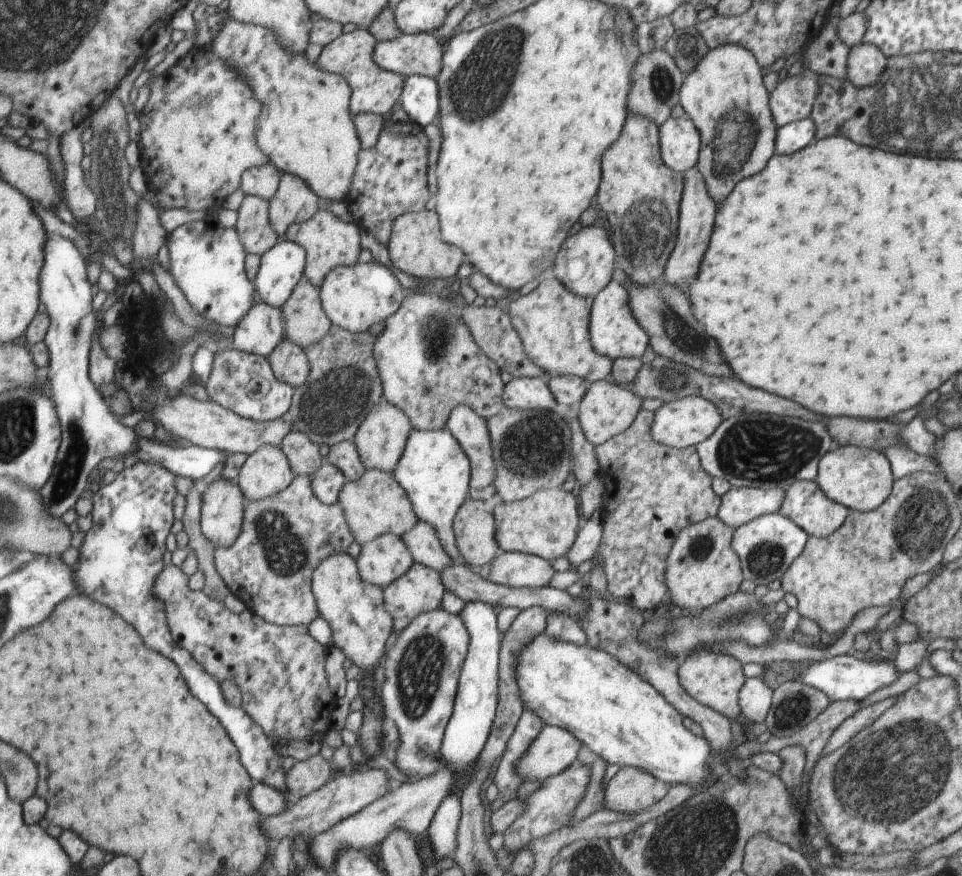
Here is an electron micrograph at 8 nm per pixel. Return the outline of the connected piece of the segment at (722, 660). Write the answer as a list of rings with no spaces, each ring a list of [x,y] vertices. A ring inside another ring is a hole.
[[[719,651],[689,653],[679,662],[677,676],[681,688],[699,704],[714,710],[728,719],[740,719],[738,692],[745,677],[741,673],[741,663],[735,657]]]

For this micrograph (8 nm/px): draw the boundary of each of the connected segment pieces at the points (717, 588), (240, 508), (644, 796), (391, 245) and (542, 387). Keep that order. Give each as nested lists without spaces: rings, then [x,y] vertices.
[[[716,516],[680,530],[668,554],[664,572],[668,587],[666,600],[677,610],[696,614],[738,591],[742,570],[739,568],[739,556],[732,549],[733,536],[735,530]]]
[[[219,477],[209,483],[203,490],[202,529],[205,536],[212,540],[217,547],[230,547],[240,537],[244,528],[244,510],[248,503],[244,491],[239,484]]]
[[[622,766],[606,783],[604,808],[620,813],[639,813],[667,796],[668,783],[637,767]]]
[[[420,210],[397,217],[392,222],[391,236],[388,238],[386,248],[393,268],[417,279],[453,276],[463,256],[459,248],[445,243],[440,237],[439,216],[435,210]]]
[[[513,377],[505,384],[504,403],[515,410],[551,410],[557,407],[547,381],[539,377]]]

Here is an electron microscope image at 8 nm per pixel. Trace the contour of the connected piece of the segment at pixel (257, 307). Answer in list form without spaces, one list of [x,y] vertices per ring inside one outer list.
[[[258,300],[235,327],[232,345],[245,352],[267,357],[286,334],[283,310]]]

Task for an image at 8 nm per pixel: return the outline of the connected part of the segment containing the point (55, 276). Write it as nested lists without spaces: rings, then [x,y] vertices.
[[[49,235],[48,243],[46,244],[46,263],[40,279],[42,302],[46,306],[46,312],[49,313],[52,322],[45,340],[49,350],[49,368],[46,370],[48,374],[47,388],[49,388],[51,399],[55,402],[56,412],[59,415],[62,426],[62,443],[56,462],[56,469],[53,470],[52,477],[47,481],[47,484],[40,490],[40,498],[47,515],[61,519],[66,512],[74,509],[75,504],[81,498],[79,494],[83,494],[85,489],[88,489],[89,474],[95,468],[105,466],[112,459],[121,459],[129,455],[136,456],[137,463],[160,465],[174,475],[189,477],[193,481],[205,478],[207,474],[213,472],[213,469],[221,461],[225,461],[227,454],[217,449],[208,449],[193,444],[185,445],[185,448],[174,449],[149,437],[143,438],[143,436],[139,436],[135,432],[133,427],[121,424],[118,417],[111,413],[107,398],[105,398],[101,388],[90,377],[92,338],[95,336],[97,328],[101,326],[100,316],[97,316],[93,306],[93,299],[97,291],[95,286],[91,286],[91,282],[89,282],[86,262],[83,260],[81,252],[77,250],[77,246],[71,240],[57,235]]]

